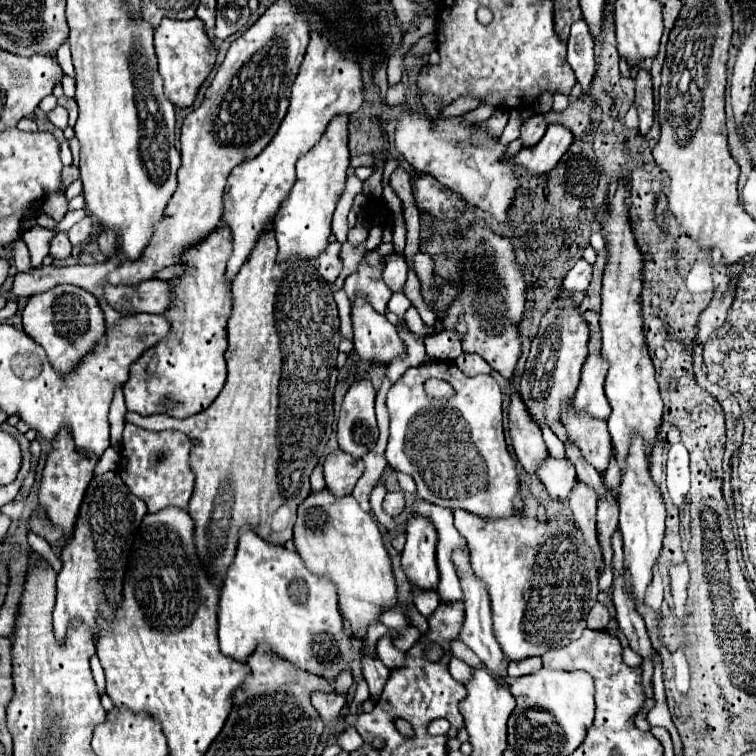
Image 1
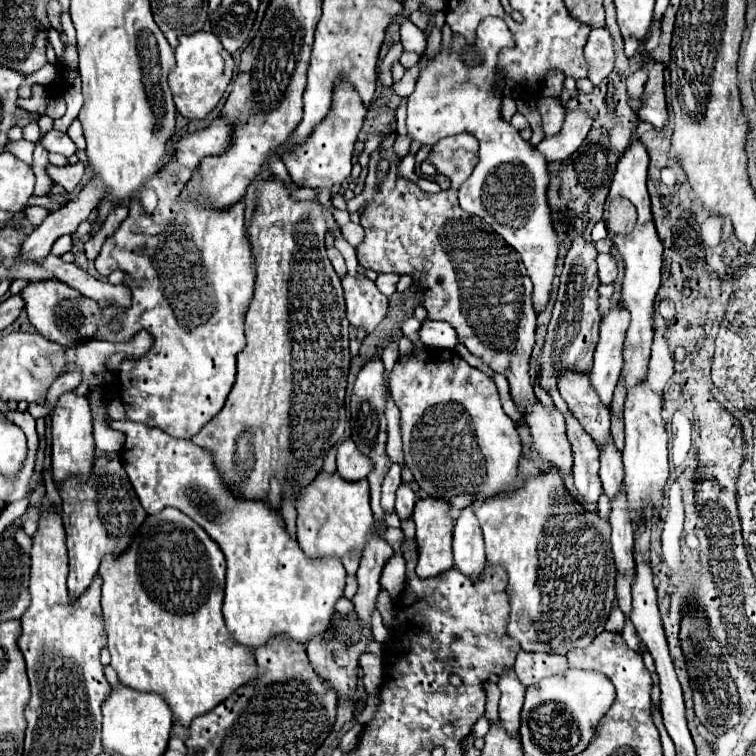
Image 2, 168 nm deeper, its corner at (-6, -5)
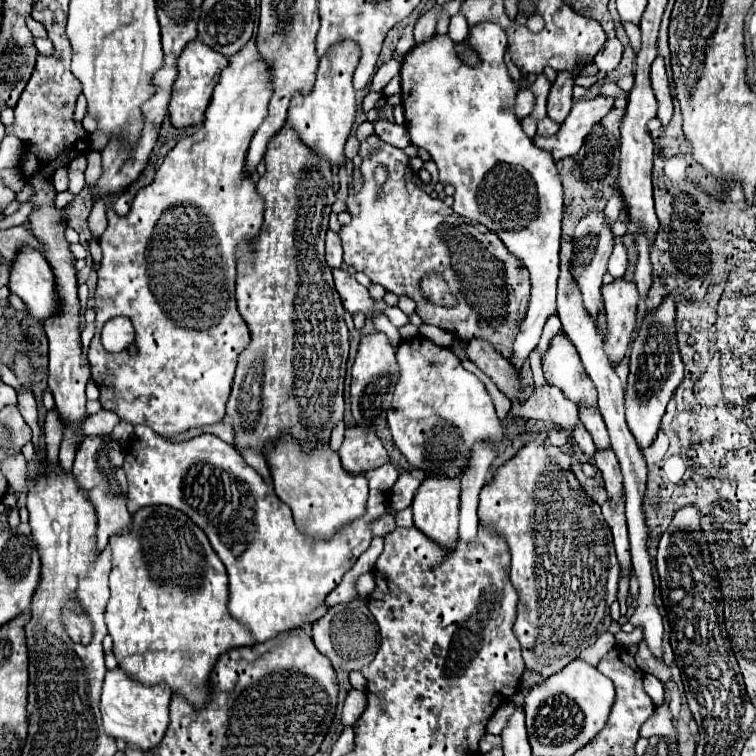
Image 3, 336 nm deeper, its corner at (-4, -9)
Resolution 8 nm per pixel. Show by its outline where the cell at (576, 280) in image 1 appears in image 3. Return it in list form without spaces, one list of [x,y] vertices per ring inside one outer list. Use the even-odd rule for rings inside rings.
[[[616,241],[614,245],[614,251],[610,255],[610,261],[608,261],[608,273],[614,277],[614,279],[620,279],[626,271],[626,265],[628,265],[628,257],[626,257],[626,247]]]

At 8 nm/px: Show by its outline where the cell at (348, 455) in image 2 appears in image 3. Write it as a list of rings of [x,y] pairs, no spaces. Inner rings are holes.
[[[360,427],[346,429],[344,443],[338,455],[340,455],[342,467],[354,475],[362,475],[388,461],[388,453],[382,441],[372,431],[366,431]]]

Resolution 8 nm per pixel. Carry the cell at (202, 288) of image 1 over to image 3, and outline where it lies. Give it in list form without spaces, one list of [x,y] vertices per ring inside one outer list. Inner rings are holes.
[[[250,39],[250,43],[242,49],[242,53],[236,53],[230,59],[230,65],[222,71],[220,81],[214,87],[214,97],[206,109],[206,121],[202,123],[202,129],[194,135],[188,135],[184,139],[180,139],[174,149],[166,155],[166,159],[162,161],[162,165],[156,169],[156,177],[152,183],[144,185],[130,207],[130,213],[126,217],[118,217],[114,213],[112,207],[108,207],[108,227],[104,231],[104,235],[100,237],[100,247],[102,247],[102,261],[100,261],[100,269],[98,269],[98,287],[96,287],[96,329],[94,329],[94,339],[90,343],[90,369],[92,369],[92,379],[100,389],[100,403],[104,409],[114,411],[120,419],[138,425],[144,423],[148,427],[152,427],[156,433],[168,437],[168,439],[176,439],[178,435],[186,433],[192,427],[208,427],[214,423],[220,423],[224,419],[224,405],[228,401],[230,395],[230,387],[232,387],[232,379],[234,379],[234,369],[236,369],[236,361],[238,355],[246,349],[248,341],[250,341],[250,333],[248,327],[244,323],[244,319],[240,317],[238,309],[236,309],[236,301],[234,301],[234,287],[236,287],[236,249],[242,241],[254,239],[260,233],[262,227],[262,213],[264,213],[264,203],[258,199],[256,195],[256,183],[252,177],[244,177],[244,157],[250,145],[250,139],[254,135],[254,131],[258,129],[258,125],[264,121],[266,117],[266,107],[272,95],[272,87],[270,87],[270,73],[268,67],[258,59],[258,51],[256,51],[256,43],[254,39]],[[114,315],[124,315],[132,321],[134,329],[136,329],[136,349],[138,355],[130,357],[128,351],[120,351],[120,353],[108,353],[104,351],[102,343],[100,343],[100,331],[102,325],[112,319]]]

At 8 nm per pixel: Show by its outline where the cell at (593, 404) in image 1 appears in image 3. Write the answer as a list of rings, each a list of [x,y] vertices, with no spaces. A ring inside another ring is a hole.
[[[614,279],[610,285],[602,285],[606,333],[604,333],[604,353],[608,355],[612,367],[624,359],[630,343],[630,335],[636,321],[638,291],[632,281]]]

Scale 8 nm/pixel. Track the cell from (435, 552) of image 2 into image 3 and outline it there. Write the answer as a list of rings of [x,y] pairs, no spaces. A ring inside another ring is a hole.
[[[430,477],[422,481],[418,493],[412,501],[414,525],[434,543],[438,543],[446,553],[452,553],[458,543],[458,507],[460,507],[460,481],[446,477]]]

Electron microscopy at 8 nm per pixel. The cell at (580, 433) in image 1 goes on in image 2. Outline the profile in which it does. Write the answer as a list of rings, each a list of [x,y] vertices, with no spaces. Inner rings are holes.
[[[570,369],[560,373],[558,391],[576,419],[584,423],[584,429],[592,435],[596,445],[602,447],[610,437],[610,411],[592,389],[590,373]]]

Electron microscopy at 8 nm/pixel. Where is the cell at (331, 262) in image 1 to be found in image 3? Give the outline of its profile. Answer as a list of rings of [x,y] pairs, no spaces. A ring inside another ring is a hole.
[[[328,231],[328,235],[326,235],[326,261],[334,269],[342,267],[342,245],[340,245],[340,237],[336,233],[332,233],[332,231]]]

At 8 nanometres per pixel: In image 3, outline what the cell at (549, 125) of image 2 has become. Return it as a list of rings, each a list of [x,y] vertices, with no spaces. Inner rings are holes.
[[[560,71],[548,95],[548,117],[556,123],[564,123],[572,107],[572,85],[576,71]]]

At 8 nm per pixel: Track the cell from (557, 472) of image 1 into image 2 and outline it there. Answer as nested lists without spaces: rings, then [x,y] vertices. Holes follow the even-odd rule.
[[[540,401],[526,403],[524,421],[532,431],[540,459],[552,463],[560,473],[568,473],[572,469],[572,449],[564,431],[564,415],[556,405],[546,407]]]

